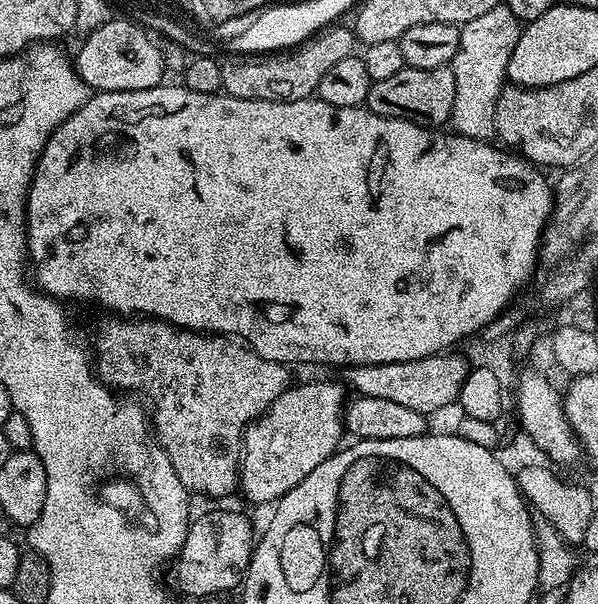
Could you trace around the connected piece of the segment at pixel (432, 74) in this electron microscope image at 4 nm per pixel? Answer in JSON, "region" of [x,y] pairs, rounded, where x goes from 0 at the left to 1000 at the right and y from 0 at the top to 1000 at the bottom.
{"region":[[[753,108],[727,114],[681,111],[649,131],[624,136],[612,159],[610,179],[637,194],[676,197],[714,214],[732,214],[754,199],[761,159],[761,126]]]}

